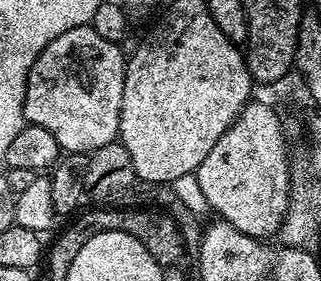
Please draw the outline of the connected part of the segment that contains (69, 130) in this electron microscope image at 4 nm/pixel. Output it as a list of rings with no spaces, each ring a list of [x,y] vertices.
[[[92,24],[63,31],[59,39],[47,43],[31,67],[25,84],[26,122],[47,127],[66,154],[88,155],[118,140],[126,64],[120,44],[103,39]]]

